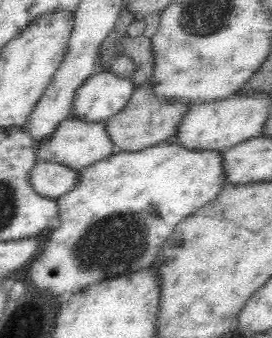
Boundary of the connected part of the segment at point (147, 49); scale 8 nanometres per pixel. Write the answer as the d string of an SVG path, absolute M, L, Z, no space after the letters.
M136 36L134 39L125 39L123 54L131 56L135 62L136 71L131 79L136 87L153 78L155 72L155 52L151 38Z

